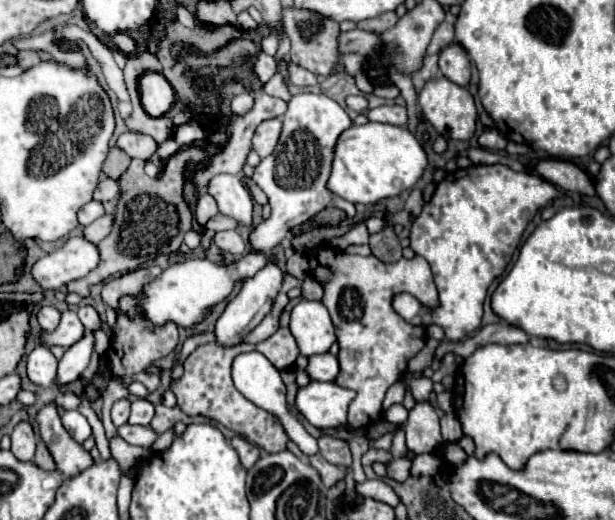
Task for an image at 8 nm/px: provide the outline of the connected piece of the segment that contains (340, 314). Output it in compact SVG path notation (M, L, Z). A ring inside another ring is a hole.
M326 244L310 250L308 262L310 262L310 276L314 280L318 280L320 286L324 288L322 304L330 312L332 324L336 328L338 346L340 346L340 350L338 350L340 372L334 382L342 388L350 388L356 392L356 398L350 402L350 408L348 408L348 422L346 424L352 428L368 428L370 424L374 424L382 418L382 402L384 402L386 390L404 376L408 360L414 358L426 344L426 328L412 326L406 320L402 320L392 308L392 298L400 292L408 292L408 294L416 296L422 304L436 306L438 304L438 290L432 280L430 264L422 256L400 258L394 264L384 264L376 256L346 254L342 250L330 248Z

